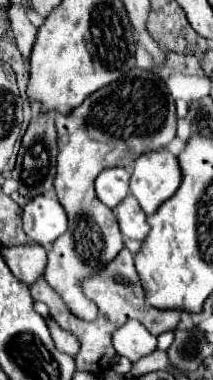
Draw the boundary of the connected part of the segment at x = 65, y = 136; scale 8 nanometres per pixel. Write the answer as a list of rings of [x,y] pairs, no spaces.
[[[132,68],[114,84],[90,94],[70,114],[52,114],[58,128],[60,150],[54,190],[70,218],[70,226],[48,250],[44,278],[78,320],[90,322],[96,318],[98,306],[82,294],[82,282],[98,274],[98,270],[102,270],[106,262],[112,262],[124,248],[114,212],[96,198],[94,178],[106,168],[130,168],[146,150],[166,148],[176,136],[176,108],[166,84],[156,74]]]

